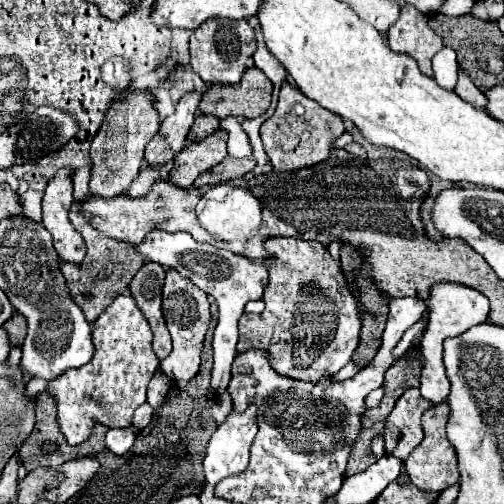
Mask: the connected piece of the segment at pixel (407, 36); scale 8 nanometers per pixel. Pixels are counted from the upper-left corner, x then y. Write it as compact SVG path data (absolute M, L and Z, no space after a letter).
M402 6L398 22L388 32L388 46L392 52L412 56L426 76L432 76L432 56L444 48L442 38L428 26L428 18L414 6Z

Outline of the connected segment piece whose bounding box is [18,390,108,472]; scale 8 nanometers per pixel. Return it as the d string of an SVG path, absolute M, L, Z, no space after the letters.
M40 392L36 396L36 426L32 430L32 434L22 442L18 454L20 454L20 460L24 464L24 468L30 472L30 470L36 470L40 466L60 466L68 460L76 460L76 458L84 458L84 456L90 456L90 454L98 454L106 448L104 444L104 436L108 432L106 426L102 424L94 424L92 428L92 436L82 442L82 444L76 444L76 446L70 446L66 444L66 438L62 436L62 430L60 430L60 424L58 424L58 410L56 410L56 400L54 396L50 396L50 392Z

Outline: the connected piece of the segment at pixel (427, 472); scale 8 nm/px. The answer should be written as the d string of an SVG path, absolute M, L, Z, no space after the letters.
M434 404L432 408L428 408L422 414L422 428L424 428L424 440L410 452L410 456L406 458L406 472L412 480L414 486L418 486L424 492L442 492L454 484L458 484L460 474L458 474L458 460L456 460L456 452L452 448L452 444L446 438L446 420L448 420L448 404Z

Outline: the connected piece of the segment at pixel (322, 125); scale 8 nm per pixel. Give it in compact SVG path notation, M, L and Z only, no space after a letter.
M284 84L280 90L280 100L276 112L262 124L260 136L264 142L264 150L276 172L290 172L298 168L308 168L310 164L318 164L328 160L334 148L334 140L344 134L342 118L330 114L320 104L314 104L296 86Z

